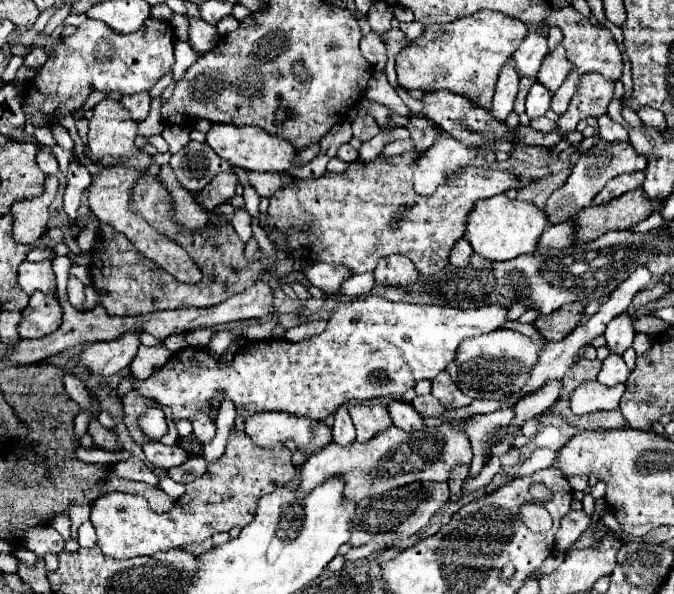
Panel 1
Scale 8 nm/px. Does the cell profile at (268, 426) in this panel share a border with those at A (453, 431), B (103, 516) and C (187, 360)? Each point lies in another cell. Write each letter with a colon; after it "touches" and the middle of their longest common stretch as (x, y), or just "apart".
A: touches (323, 446)
B: touches (257, 444)
C: touches (285, 413)

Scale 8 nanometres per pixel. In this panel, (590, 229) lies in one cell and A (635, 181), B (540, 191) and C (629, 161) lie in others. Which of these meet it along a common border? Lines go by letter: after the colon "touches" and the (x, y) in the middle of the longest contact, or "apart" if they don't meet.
A: touches (618, 197)
B: apart
C: touches (582, 209)

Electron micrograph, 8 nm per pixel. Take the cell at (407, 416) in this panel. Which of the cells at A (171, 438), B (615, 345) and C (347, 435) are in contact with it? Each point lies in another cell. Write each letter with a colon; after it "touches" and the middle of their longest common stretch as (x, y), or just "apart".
A: apart
B: apart
C: apart

